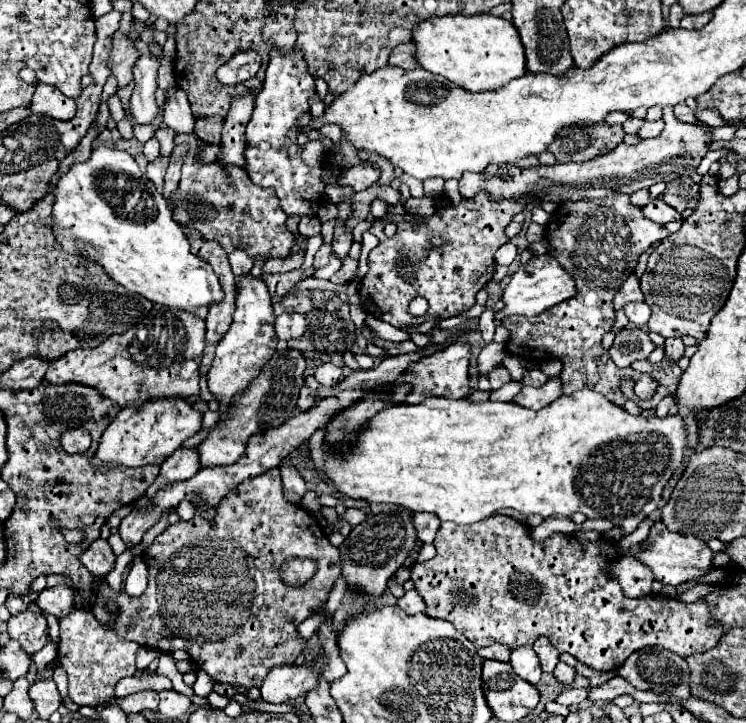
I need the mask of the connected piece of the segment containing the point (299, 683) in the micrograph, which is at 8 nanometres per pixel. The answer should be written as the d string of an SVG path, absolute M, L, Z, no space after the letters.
M316 664L310 666L278 666L270 670L268 678L262 682L260 692L264 702L282 704L304 696L308 690L318 686L320 670Z

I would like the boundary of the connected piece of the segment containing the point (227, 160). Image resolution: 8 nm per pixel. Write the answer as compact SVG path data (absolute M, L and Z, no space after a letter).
M242 94L242 98L234 98L228 110L228 116L222 126L222 164L236 164L244 168L244 148L246 136L244 128L250 122L254 110L254 94Z

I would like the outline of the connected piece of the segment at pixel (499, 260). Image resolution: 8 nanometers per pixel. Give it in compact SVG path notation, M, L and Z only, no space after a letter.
M508 242L501 246L495 253L495 263L502 266L509 266L517 257L518 252L516 246Z

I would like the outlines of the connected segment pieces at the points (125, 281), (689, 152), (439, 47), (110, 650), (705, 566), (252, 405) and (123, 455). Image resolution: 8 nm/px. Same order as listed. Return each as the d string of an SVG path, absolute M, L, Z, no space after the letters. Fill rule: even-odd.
M112 146L94 148L86 162L72 164L70 170L60 176L54 186L54 198L50 226L56 242L60 242L68 254L84 256L100 264L104 272L108 272L108 276L120 286L148 298L150 302L182 310L194 310L196 306L210 306L222 300L224 294L218 276L212 272L210 264L190 252L188 238L172 220L168 202L158 192L158 188L148 182L146 174L140 172L136 160L126 150Z
M673 107L662 110L664 132L658 138L642 140L636 146L618 144L612 152L598 156L588 162L568 162L568 164L554 164L554 166L536 166L522 170L512 164L488 164L484 172L466 172L459 180L459 193L464 200L474 198L478 192L488 192L490 200L520 200L520 198L540 198L544 202L562 204L566 200L580 200L580 198L606 198L612 192L632 194L642 188L650 188L658 180L670 182L674 178L686 178L696 172L700 158L708 152L711 144L711 129L698 122L694 124L682 123L676 120Z
M492 14L432 16L412 30L412 42L416 44L416 60L420 68L440 74L454 86L470 92L496 90L506 86L512 78L526 74L524 48L514 24Z
M76 608L72 614L60 620L60 664L68 672L68 696L78 706L100 706L114 698L114 686L118 680L136 672L136 642L118 638L112 624L102 626L92 612Z
M656 522L652 526L652 530L650 530L650 542L652 542L652 546L646 548L646 550L640 550L636 554L636 558L642 564L650 566L650 570L654 572L654 578L660 580L662 584L680 586L680 584L688 582L688 580L700 580L700 578L704 578L704 574L708 570L714 568L714 564L712 564L714 552L700 538L670 532L662 522Z
M280 342L268 366L264 366L264 370L252 382L248 392L242 398L236 398L232 420L216 424L210 430L208 438L198 446L200 466L224 466L224 464L236 462L244 454L246 442L252 434L264 428L280 426L284 420L288 420L292 416L292 410L296 408L292 406L292 402L298 400L298 392L304 386L304 372L306 372L306 358L302 356L302 352L290 348L286 342ZM262 390L264 390L264 396L262 396Z
M158 398L146 402L142 408L126 408L116 420L104 430L98 452L92 458L92 466L96 470L104 466L126 466L138 468L146 464L162 464L174 450L182 446L182 442L194 436L202 428L202 414L196 412L182 398Z

